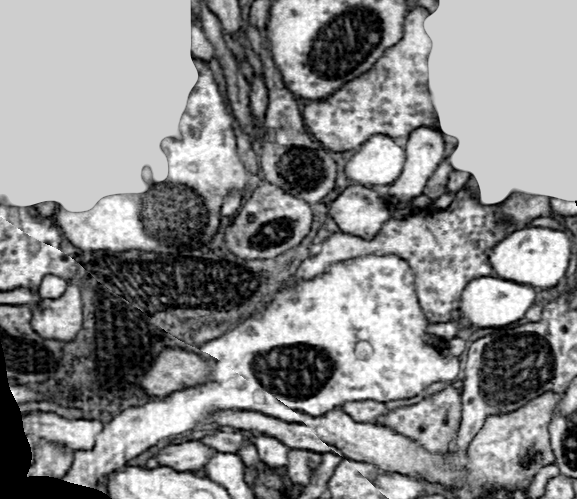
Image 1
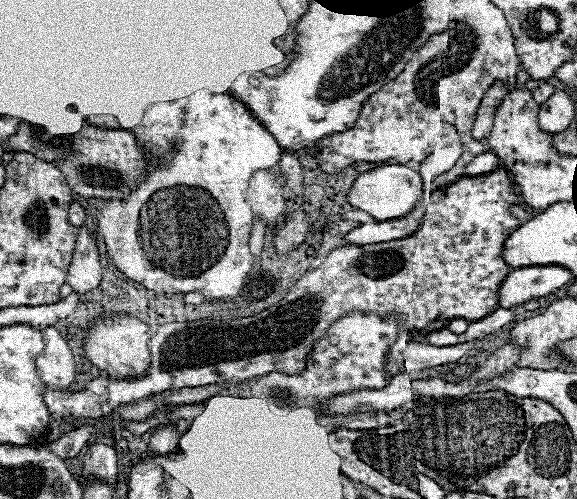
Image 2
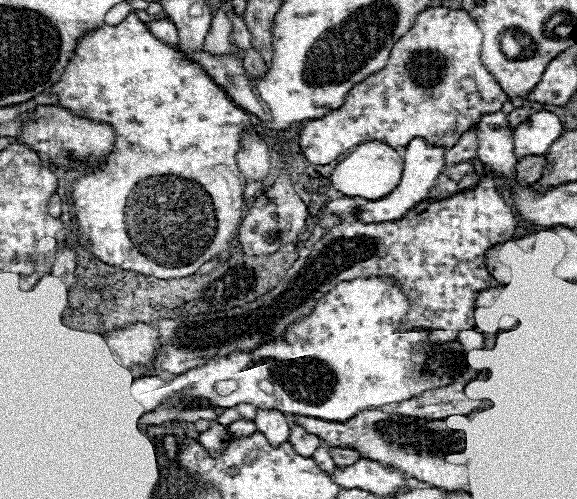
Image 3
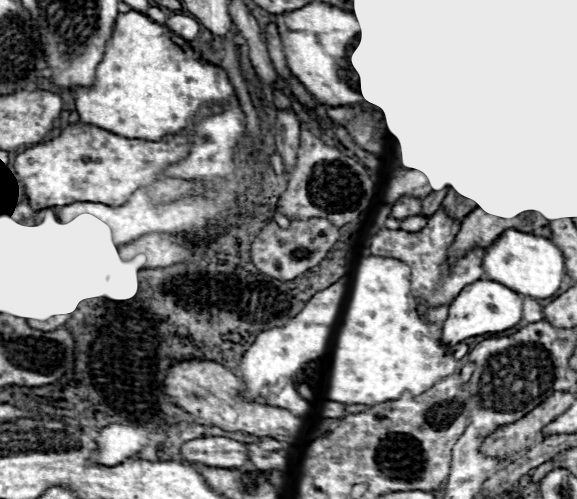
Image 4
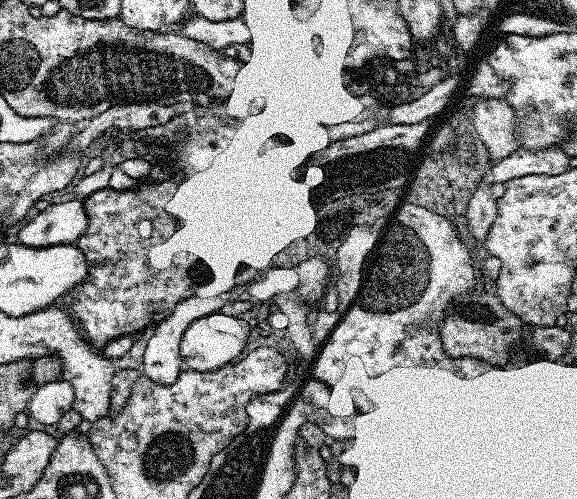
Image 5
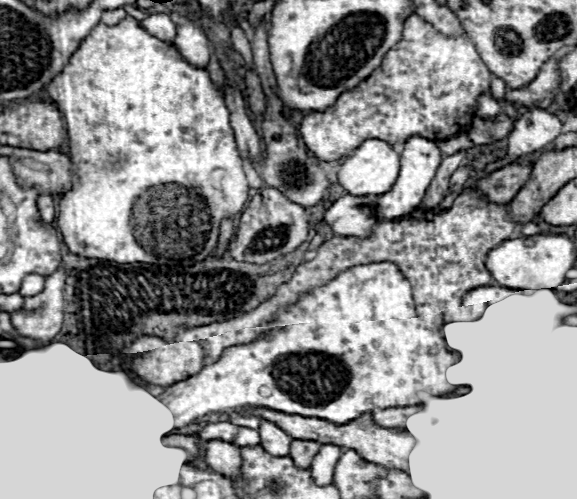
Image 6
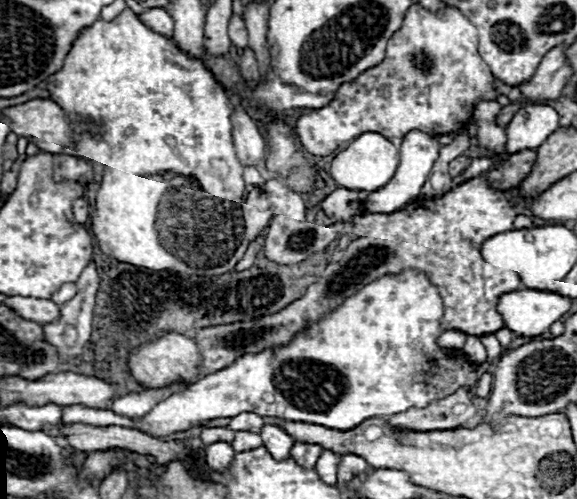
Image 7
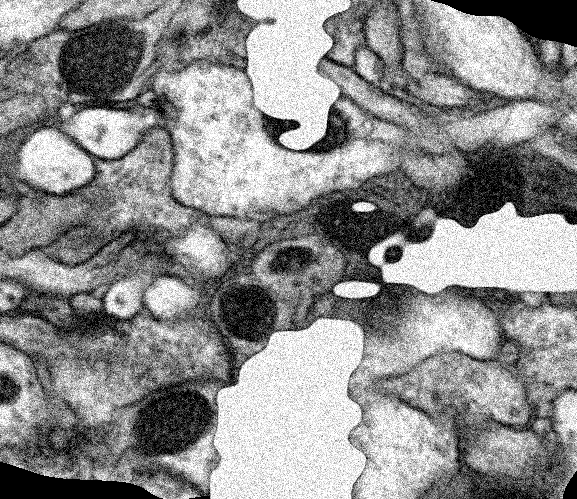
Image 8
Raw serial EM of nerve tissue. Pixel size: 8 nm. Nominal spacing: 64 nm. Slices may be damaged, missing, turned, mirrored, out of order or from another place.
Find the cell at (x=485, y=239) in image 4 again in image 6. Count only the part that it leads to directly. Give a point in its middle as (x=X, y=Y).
(x=551, y=172)

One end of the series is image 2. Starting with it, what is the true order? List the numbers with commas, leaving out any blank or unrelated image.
2, 5, 3, 7, 6, 1, 8, 4

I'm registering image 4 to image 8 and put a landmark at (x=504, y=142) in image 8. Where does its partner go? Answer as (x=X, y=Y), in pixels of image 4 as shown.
(x=125, y=419)

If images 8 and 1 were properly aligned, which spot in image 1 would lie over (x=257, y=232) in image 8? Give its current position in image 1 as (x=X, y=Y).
(x=315, y=250)

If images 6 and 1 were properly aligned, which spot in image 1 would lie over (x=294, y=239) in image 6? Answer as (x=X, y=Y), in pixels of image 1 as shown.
(x=298, y=231)

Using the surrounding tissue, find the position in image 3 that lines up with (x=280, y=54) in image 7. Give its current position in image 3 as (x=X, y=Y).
(x=282, y=61)

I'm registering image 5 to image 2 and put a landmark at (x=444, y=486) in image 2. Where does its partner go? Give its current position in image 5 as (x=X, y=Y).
(x=115, y=19)

